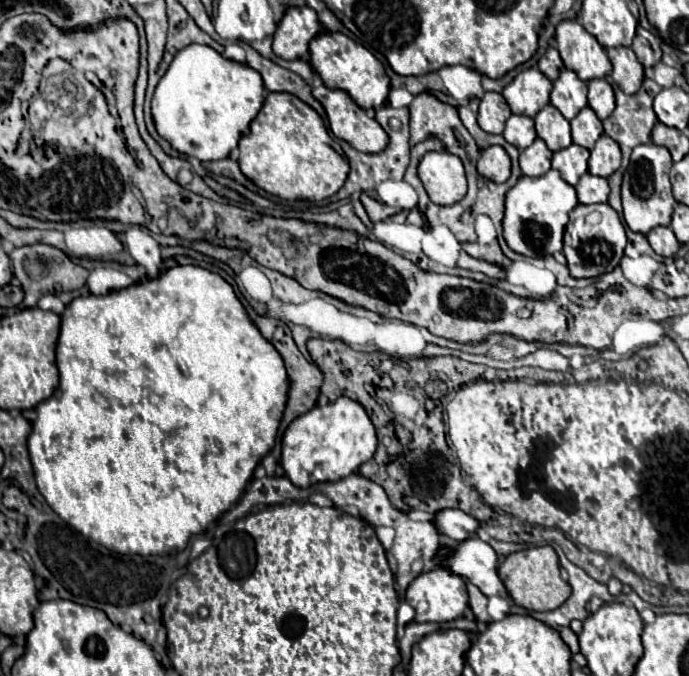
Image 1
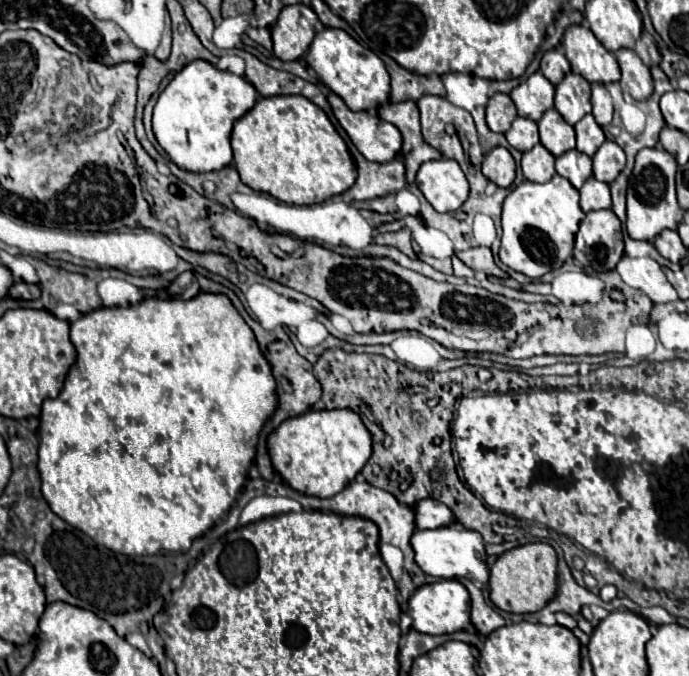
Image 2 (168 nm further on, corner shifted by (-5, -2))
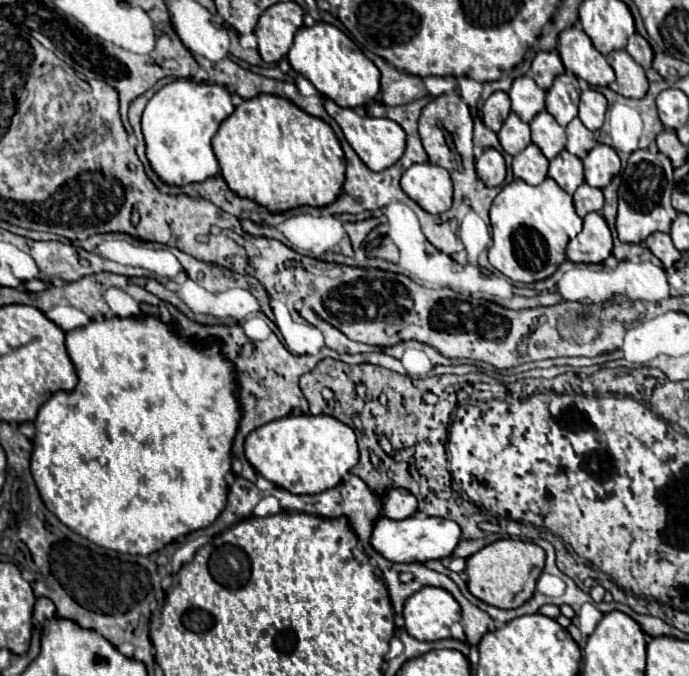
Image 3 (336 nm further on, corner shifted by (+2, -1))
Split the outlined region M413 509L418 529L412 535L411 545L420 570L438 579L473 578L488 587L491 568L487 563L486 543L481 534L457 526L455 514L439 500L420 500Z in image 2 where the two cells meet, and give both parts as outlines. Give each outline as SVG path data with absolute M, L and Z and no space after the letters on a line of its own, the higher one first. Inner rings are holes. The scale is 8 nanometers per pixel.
M426 498L413 507L415 525L420 530L436 530L440 527L457 526L455 514L443 502Z
M460 526L440 527L436 530L417 529L412 535L411 545L416 565L424 574L438 579L473 578L488 587L491 568L487 563L486 543L481 534Z

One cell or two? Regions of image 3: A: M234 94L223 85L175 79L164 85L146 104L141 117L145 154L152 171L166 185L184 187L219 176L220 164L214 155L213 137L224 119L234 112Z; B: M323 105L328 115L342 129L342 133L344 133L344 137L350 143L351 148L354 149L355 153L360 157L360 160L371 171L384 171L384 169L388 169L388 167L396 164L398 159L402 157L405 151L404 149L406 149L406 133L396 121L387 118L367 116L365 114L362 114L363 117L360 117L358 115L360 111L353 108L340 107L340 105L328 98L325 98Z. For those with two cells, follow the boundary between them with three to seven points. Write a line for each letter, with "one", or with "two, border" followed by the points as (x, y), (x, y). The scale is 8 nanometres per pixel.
A: one
B: one

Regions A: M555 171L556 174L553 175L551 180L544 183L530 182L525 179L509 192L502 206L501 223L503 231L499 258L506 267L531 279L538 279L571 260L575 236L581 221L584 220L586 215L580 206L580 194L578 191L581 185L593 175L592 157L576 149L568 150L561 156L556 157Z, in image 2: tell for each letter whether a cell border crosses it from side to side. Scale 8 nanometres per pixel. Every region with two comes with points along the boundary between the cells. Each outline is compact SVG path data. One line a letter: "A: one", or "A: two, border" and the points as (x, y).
A: two, border (556, 174), (562, 175), (578, 190)

